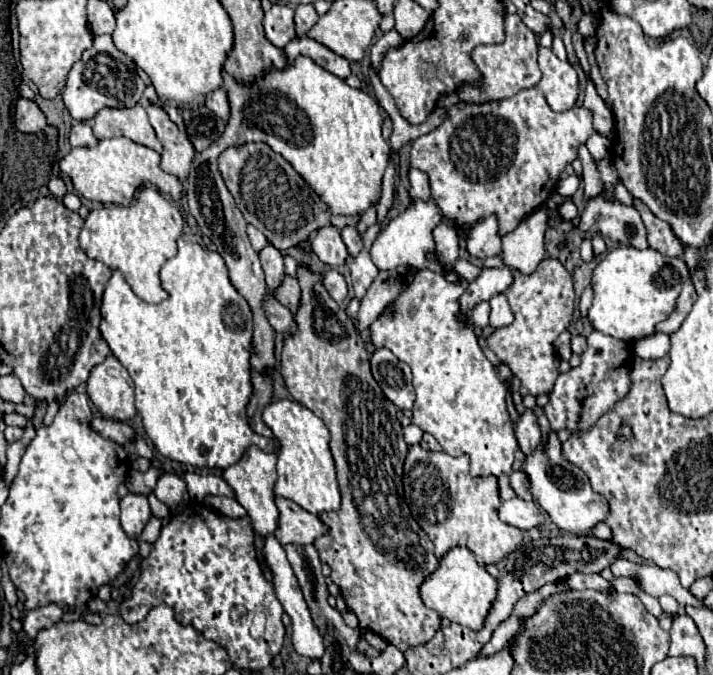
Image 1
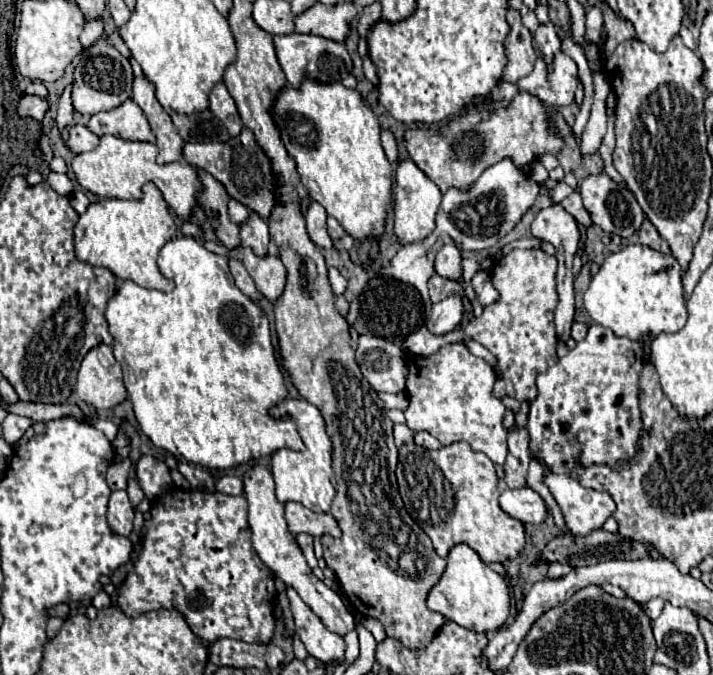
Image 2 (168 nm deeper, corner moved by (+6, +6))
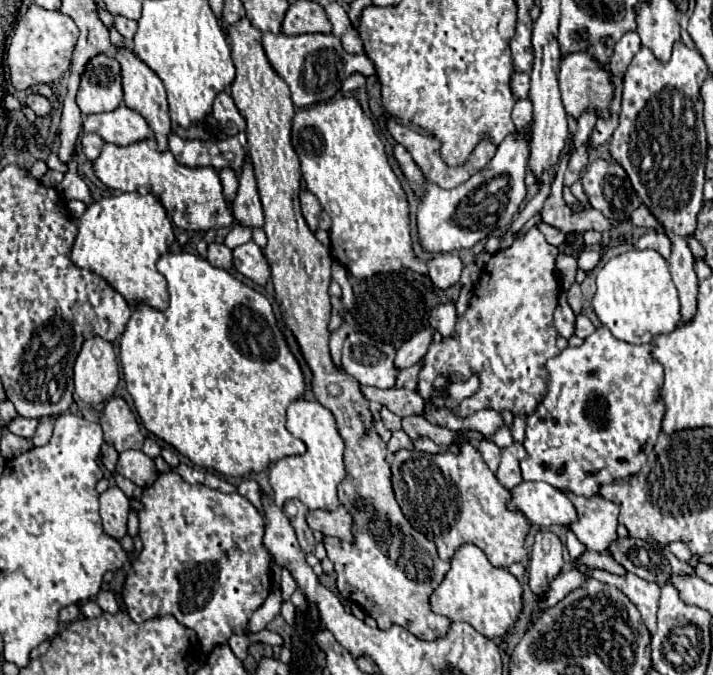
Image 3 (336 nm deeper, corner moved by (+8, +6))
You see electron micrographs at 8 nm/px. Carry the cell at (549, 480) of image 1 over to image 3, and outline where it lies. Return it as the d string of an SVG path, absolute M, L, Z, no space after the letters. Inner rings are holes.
M563 490L577 510L577 520L569 524L581 544L587 550L607 552L607 546L617 538L617 514L619 506L603 496L577 496L571 490Z

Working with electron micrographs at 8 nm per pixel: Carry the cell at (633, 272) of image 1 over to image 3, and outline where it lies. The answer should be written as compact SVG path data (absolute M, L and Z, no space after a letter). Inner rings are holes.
M631 250L611 258L599 268L597 292L591 306L601 324L607 326L617 340L629 344L647 344L651 338L675 330L681 322L677 288L671 280L665 258L655 250Z

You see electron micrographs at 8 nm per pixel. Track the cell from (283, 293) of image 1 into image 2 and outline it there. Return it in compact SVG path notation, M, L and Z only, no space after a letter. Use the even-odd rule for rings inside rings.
M243 248L243 264L253 278L257 290L271 302L275 302L285 288L285 266L277 256L257 256L253 250Z

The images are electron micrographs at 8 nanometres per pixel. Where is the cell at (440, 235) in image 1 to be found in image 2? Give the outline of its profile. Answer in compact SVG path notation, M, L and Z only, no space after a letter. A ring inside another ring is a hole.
M445 244L435 256L435 272L447 280L461 278L461 252L453 244Z

